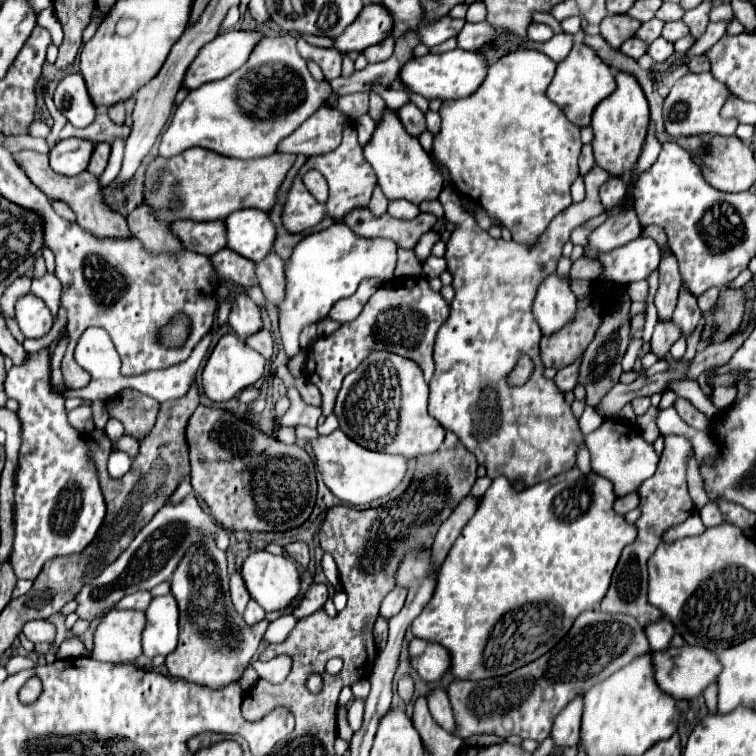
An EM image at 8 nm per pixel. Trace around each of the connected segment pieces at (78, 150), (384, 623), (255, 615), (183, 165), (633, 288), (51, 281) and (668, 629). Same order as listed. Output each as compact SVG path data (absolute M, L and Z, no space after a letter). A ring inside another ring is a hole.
M62 139L50 151L50 167L66 177L80 175L86 171L92 157L94 143L86 139Z
M382 615L376 619L374 637L376 637L376 645L378 645L380 649L384 649L384 647L386 647L386 641L388 641L388 619L382 617Z
M250 601L246 607L246 613L244 613L244 619L246 621L262 621L264 615L266 615L266 611L256 601Z
M194 147L192 151L184 151L184 155L178 155L178 159L154 159L148 169L146 169L146 183L144 183L144 195L152 207L162 207L166 209L170 201L176 197L182 201L182 209L172 213L172 215L162 215L162 219L176 221L176 219L196 219L196 221L216 221L216 219L226 219L234 211L240 209L262 209L270 211L276 201L278 201L278 191L282 181L286 179L288 169L294 165L296 155L286 155L286 153L274 153L264 159L250 159L250 161L240 161L234 157L218 155L214 151L204 151L200 147Z
M634 281L632 285L628 285L628 295L632 301L646 301L648 283L646 281Z
M42 277L32 281L32 293L38 295L46 307L50 309L52 317L56 319L56 313L60 309L60 295L62 295L62 283L56 277Z
M662 619L660 623L652 623L652 627L646 627L646 635L650 641L650 649L656 651L666 651L670 649L670 641L674 637L674 625L666 619Z

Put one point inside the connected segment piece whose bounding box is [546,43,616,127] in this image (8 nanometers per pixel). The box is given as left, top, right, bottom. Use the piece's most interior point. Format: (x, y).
(582, 80)

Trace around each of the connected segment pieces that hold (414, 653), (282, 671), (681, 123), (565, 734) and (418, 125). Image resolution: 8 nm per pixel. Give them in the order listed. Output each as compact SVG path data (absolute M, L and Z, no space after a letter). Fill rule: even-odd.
M412 639L408 647L410 655L410 667L424 679L424 681L436 681L448 671L448 653L444 659L444 649L436 643L428 643L422 639Z
M278 655L270 659L268 663L254 661L252 667L258 671L258 675L270 683L282 683L290 671L292 671L292 657L290 655Z
M688 73L676 81L670 95L664 101L664 129L670 137L694 137L694 135L734 135L736 119L722 119L720 107L724 105L728 87L724 87L710 73Z
M572 699L556 717L552 727L552 737L556 747L576 747L580 739L580 721L582 721L582 707L584 699Z
M410 101L406 105L402 105L398 109L398 117L402 121L402 125L408 129L410 135L418 137L418 133L422 133L426 129L426 123L424 123L424 113Z

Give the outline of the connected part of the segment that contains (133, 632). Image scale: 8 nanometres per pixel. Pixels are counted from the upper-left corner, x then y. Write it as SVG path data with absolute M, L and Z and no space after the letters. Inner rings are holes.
M108 611L96 633L94 633L94 647L90 657L96 661L108 661L108 663L132 663L142 655L142 645L140 645L140 635L146 623L146 615L142 611Z

